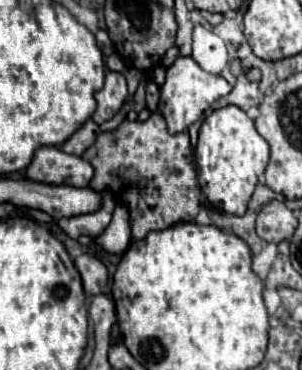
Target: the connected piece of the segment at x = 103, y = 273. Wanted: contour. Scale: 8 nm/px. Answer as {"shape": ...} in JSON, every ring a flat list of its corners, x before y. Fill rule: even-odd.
{"shape":[[81,254,75,258,75,268,81,274,87,296,95,296,95,294,103,292,103,288,107,284,107,268,103,266,101,260,97,260,95,256,89,256,89,254]]}

